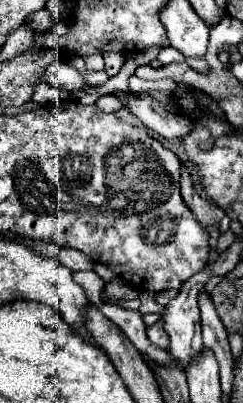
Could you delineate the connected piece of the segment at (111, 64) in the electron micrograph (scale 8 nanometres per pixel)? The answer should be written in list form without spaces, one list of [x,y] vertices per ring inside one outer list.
[[[104,53],[104,71],[114,77],[124,65],[124,53]]]

